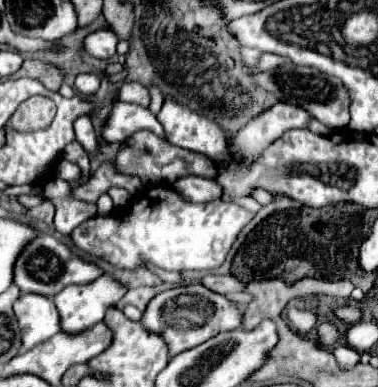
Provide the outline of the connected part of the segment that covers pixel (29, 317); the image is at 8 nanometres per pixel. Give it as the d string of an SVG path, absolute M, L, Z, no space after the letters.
M22 294L16 302L16 318L22 330L22 344L26 350L46 342L60 332L60 316L52 298L38 294Z

